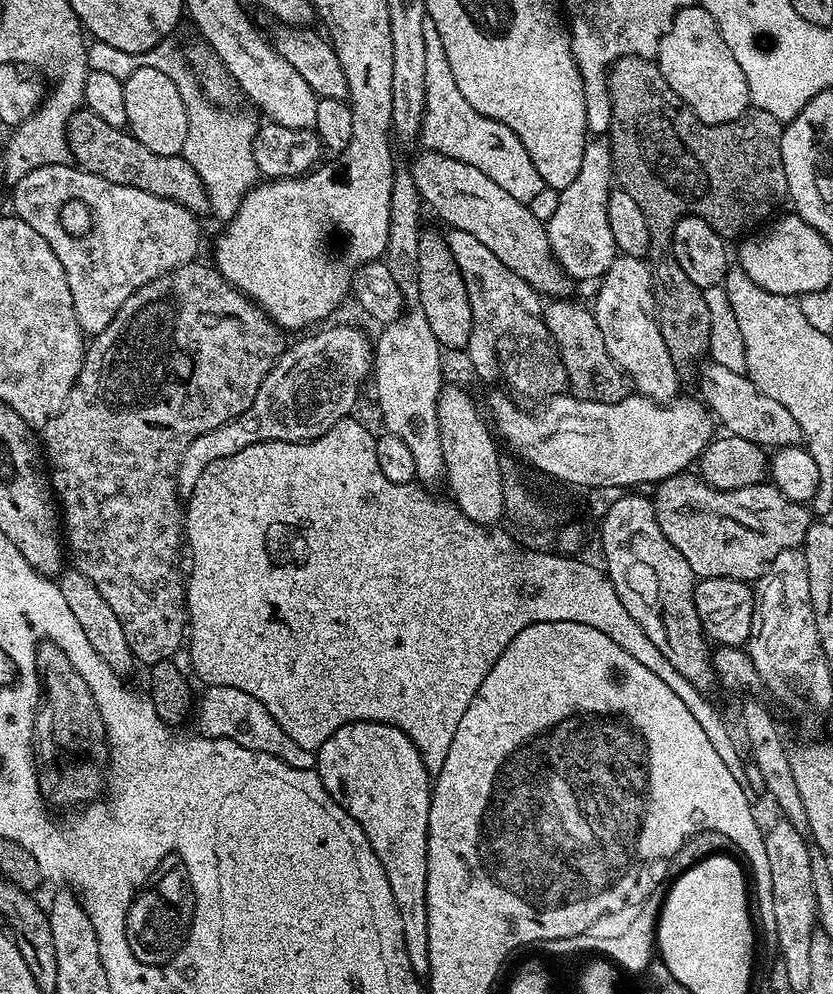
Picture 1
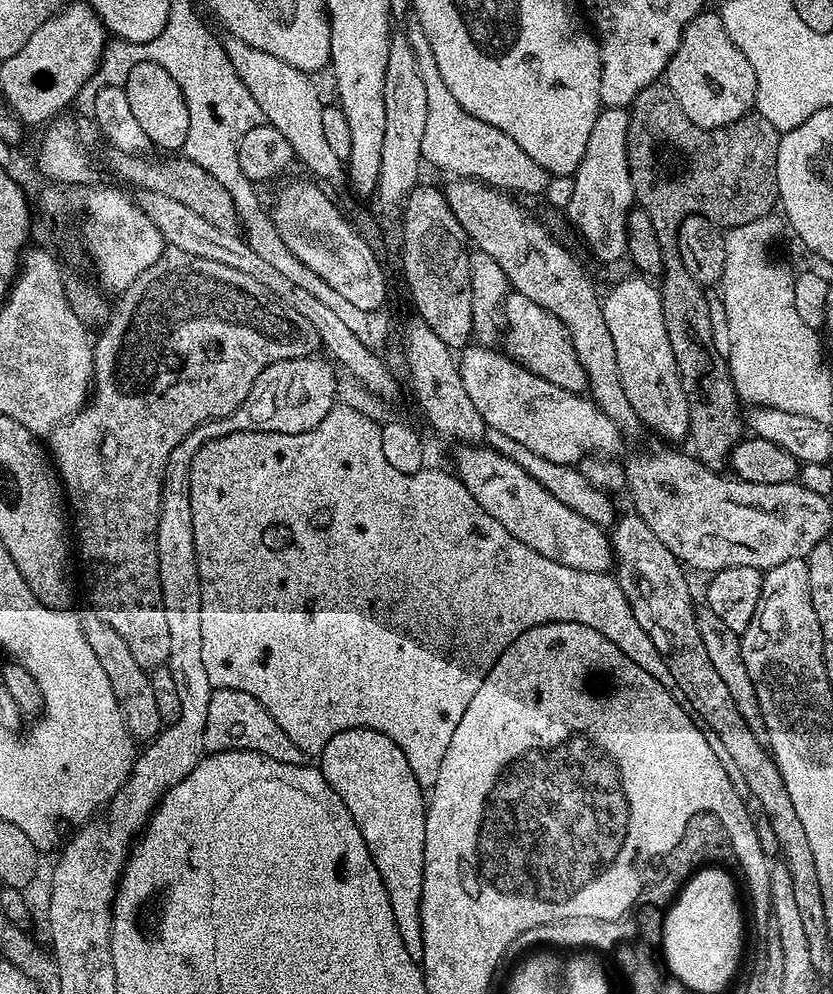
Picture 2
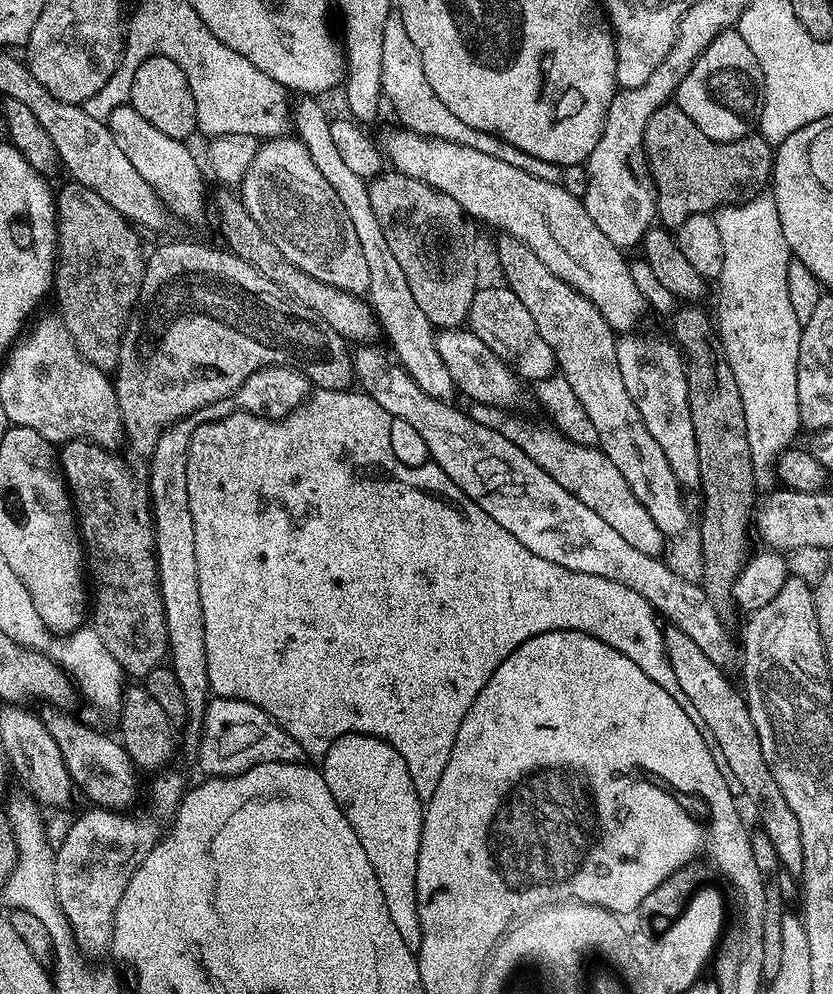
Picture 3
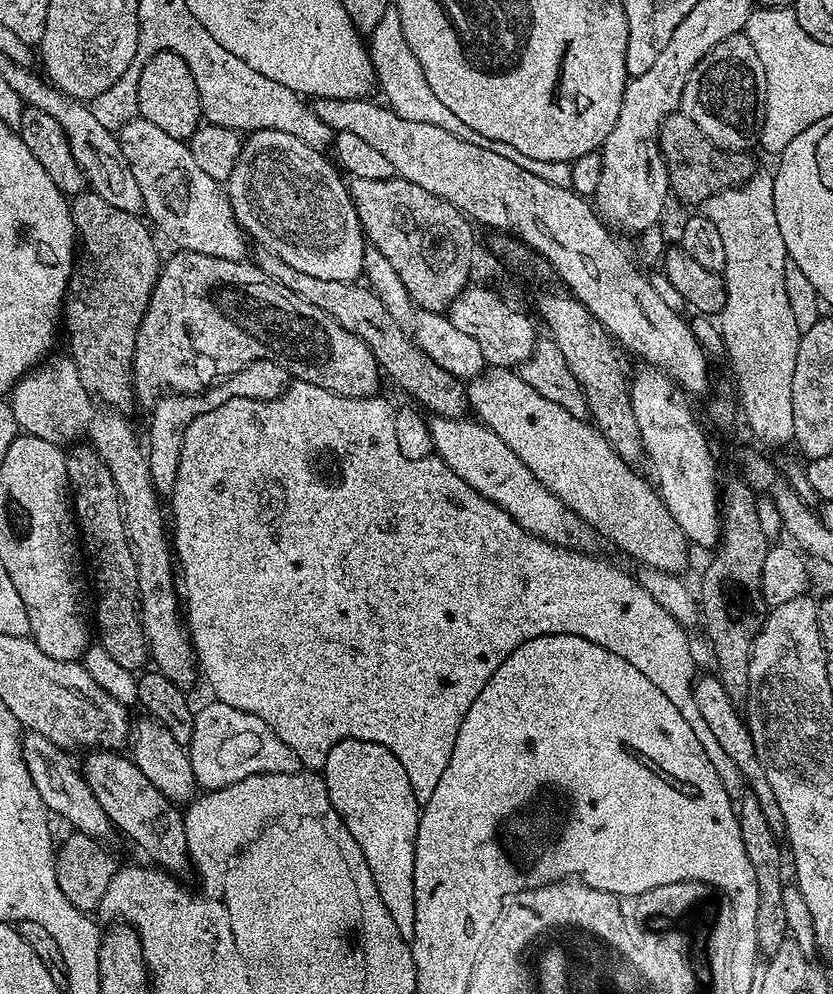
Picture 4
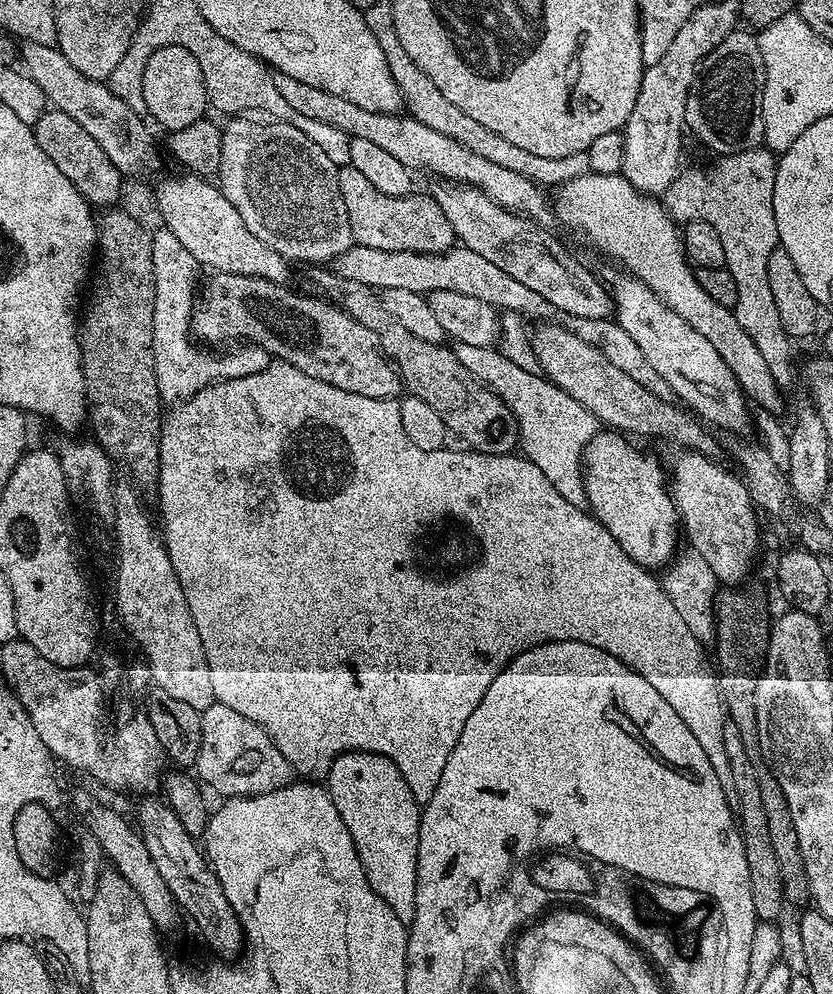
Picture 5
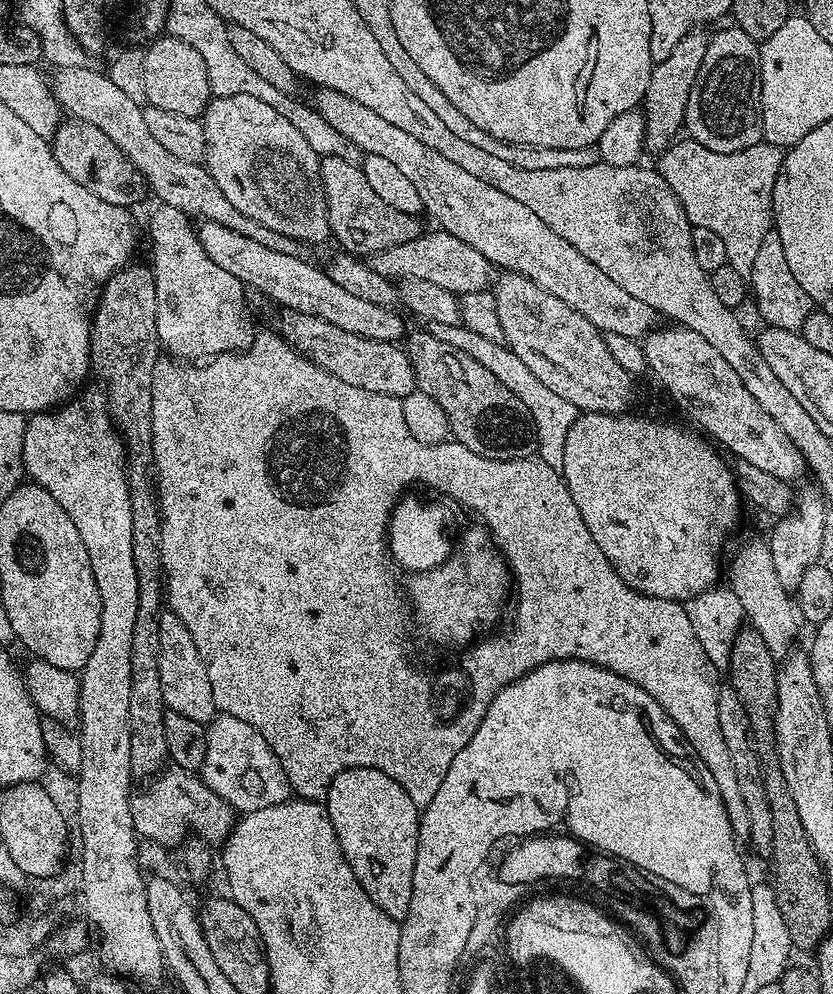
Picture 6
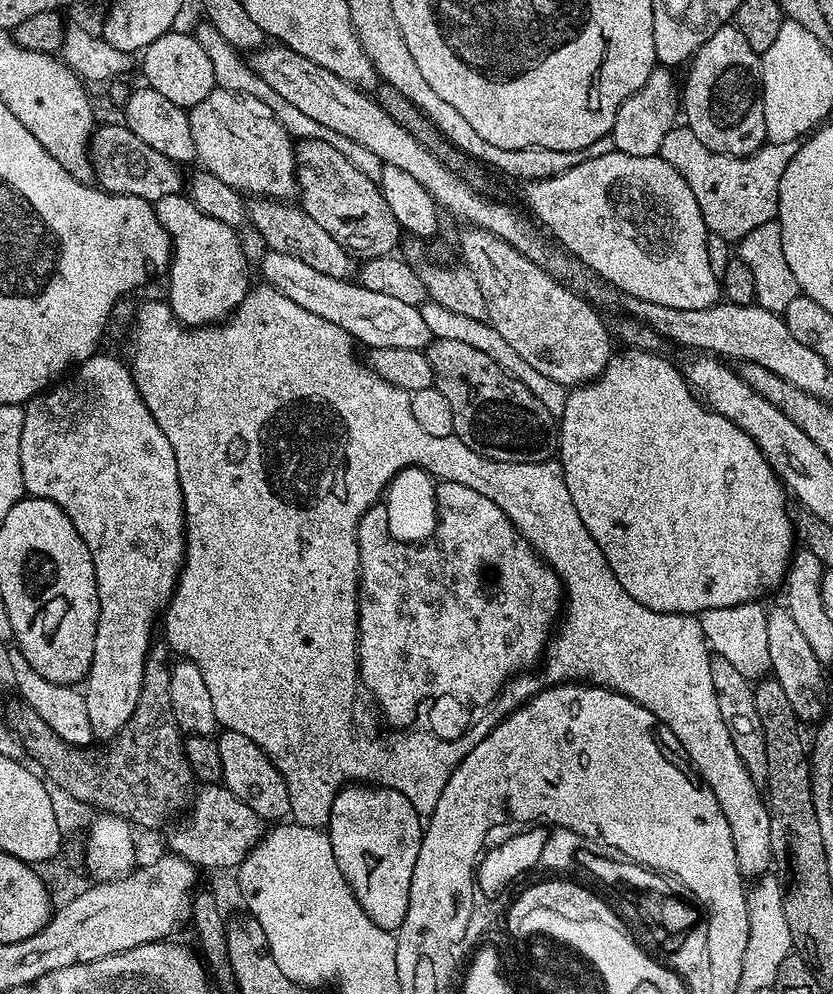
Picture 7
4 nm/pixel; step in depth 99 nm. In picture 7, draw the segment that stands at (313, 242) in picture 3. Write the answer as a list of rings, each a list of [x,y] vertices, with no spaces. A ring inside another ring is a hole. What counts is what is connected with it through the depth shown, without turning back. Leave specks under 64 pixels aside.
[[[217,88],[190,109],[188,121],[203,171],[222,178],[241,194],[249,192],[252,198],[284,202],[297,195],[296,144],[266,102]]]

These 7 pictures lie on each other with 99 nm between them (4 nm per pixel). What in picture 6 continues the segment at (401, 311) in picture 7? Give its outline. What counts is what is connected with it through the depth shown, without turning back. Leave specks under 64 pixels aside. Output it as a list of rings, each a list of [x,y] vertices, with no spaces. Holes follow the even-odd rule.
[[[209,220],[199,225],[198,235],[208,257],[222,266],[226,274],[234,274],[234,278],[238,278],[245,289],[252,291],[253,288],[254,291],[269,296],[274,303],[281,304],[281,309],[326,318],[326,322],[331,322],[333,326],[371,340],[396,342],[401,339],[400,335],[405,335],[404,320],[396,313],[395,307],[387,308],[378,306],[375,302],[365,302],[362,298],[354,298],[354,294],[338,286],[338,282],[334,282],[334,278],[330,278],[323,267],[315,268],[311,259],[280,254],[254,242],[254,238],[246,238]]]

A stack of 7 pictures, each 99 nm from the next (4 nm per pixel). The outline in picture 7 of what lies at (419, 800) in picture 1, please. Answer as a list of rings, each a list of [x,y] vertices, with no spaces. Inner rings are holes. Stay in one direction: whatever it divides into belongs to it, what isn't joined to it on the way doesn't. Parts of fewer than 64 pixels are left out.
[[[345,786],[334,798],[334,806],[330,806],[326,831],[334,850],[334,862],[338,862],[342,878],[346,878],[370,922],[395,933],[402,926],[402,918],[406,918],[406,906],[410,906],[410,878],[414,878],[414,862],[418,862],[418,850],[424,837],[422,818],[414,806],[410,806],[410,798],[389,788]]]

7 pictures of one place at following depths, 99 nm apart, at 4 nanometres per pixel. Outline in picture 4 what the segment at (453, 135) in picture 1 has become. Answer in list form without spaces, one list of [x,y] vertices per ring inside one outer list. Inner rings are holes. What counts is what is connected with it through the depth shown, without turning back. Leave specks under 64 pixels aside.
[[[390,6],[386,10],[386,14],[382,14],[382,19],[379,20],[378,26],[374,26],[374,30],[370,33],[367,46],[368,52],[372,55],[373,64],[377,66],[392,64],[392,84],[394,87],[404,88],[404,92],[408,96],[424,96],[422,119],[426,122],[440,124],[443,128],[448,128],[451,132],[456,133],[458,138],[462,138],[466,142],[474,142],[474,146],[482,146],[483,148],[494,150],[501,158],[506,158],[510,162],[517,164],[517,166],[522,166],[522,170],[530,170],[530,174],[538,174],[538,178],[542,178],[554,186],[571,188],[571,163],[542,162],[542,158],[526,158],[526,154],[522,154],[519,150],[514,150],[514,146],[506,146],[506,142],[494,142],[490,138],[478,134],[478,130],[470,130],[470,126],[460,124],[458,118],[454,118],[454,114],[450,114],[450,110],[446,110],[446,106],[442,106],[442,102],[438,102],[438,97],[434,95],[434,90],[430,90],[430,82],[426,82],[426,74],[422,74],[422,66],[418,66],[418,58],[414,58],[414,54],[410,50],[410,42],[406,42],[406,34],[402,34],[402,18],[398,18],[398,10],[394,6]]]

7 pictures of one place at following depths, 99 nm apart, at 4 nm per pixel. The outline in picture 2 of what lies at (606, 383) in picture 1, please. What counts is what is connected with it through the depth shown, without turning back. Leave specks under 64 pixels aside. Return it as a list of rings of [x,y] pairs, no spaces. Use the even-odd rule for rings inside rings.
[[[511,291],[504,300],[502,309],[502,344],[505,344],[507,355],[526,370],[562,386],[562,390],[583,393],[588,386],[586,370],[578,362],[578,354],[572,345],[570,334],[554,314],[542,310],[538,302],[530,302],[522,294]],[[508,327],[508,328],[507,328]]]

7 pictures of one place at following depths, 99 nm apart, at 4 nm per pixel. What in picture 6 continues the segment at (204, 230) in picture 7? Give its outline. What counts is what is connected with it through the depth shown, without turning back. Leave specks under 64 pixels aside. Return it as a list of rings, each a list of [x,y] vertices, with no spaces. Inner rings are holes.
[[[157,203],[155,207],[148,216],[148,240],[152,243],[150,267],[156,291],[156,339],[161,349],[184,362],[204,362],[228,352],[245,352],[258,328],[248,317],[244,284],[208,257],[186,213],[169,204]]]

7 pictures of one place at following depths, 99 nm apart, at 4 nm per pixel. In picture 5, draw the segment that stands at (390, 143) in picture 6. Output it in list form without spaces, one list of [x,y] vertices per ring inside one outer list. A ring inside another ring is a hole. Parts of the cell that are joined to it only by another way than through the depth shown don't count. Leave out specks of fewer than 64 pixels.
[[[436,182],[430,188],[430,194],[442,208],[442,214],[446,214],[457,241],[463,247],[494,262],[494,266],[510,274],[510,278],[542,294],[546,302],[554,302],[559,312],[574,314],[578,318],[609,318],[613,315],[612,294],[598,279],[597,273],[595,276],[582,261],[575,260],[568,253],[567,246],[554,233],[543,228],[543,223],[498,206],[498,202],[469,184]]]

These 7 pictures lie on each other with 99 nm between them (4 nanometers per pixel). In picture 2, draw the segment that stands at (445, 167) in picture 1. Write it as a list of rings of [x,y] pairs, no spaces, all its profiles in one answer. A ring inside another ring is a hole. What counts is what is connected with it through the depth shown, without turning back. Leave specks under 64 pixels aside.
[[[471,178],[449,179],[448,188],[443,189],[444,196],[450,202],[450,210],[454,210],[454,218],[462,222],[462,230],[466,230],[469,241],[479,251],[490,254],[498,266],[502,266],[502,274],[506,274],[511,291],[530,298],[530,302],[538,302],[542,310],[554,314],[562,322],[562,326],[570,334],[574,350],[578,354],[578,362],[588,375],[587,391],[590,398],[622,430],[641,427],[639,418],[634,414],[634,406],[630,406],[630,398],[626,398],[626,390],[622,390],[622,382],[618,374],[618,358],[614,354],[614,338],[610,338],[610,330],[606,327],[606,318],[602,307],[601,293],[596,293],[590,277],[584,273],[584,268],[558,244],[554,237],[536,220],[531,220],[509,193],[483,184],[480,180]]]

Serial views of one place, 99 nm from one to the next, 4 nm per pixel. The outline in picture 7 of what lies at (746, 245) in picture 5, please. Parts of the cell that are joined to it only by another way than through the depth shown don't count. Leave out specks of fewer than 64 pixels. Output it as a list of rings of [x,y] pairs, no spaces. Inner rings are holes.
[[[674,126],[666,138],[662,138],[658,154],[670,162],[682,178],[686,178],[686,186],[694,192],[698,210],[702,210],[709,232],[718,234],[723,240],[739,242],[750,234],[750,230],[758,230],[762,222],[777,219],[782,174],[786,174],[786,166],[790,166],[790,158],[794,158],[797,147],[794,140],[781,144],[768,142],[753,156],[727,156],[702,146],[686,126]]]

